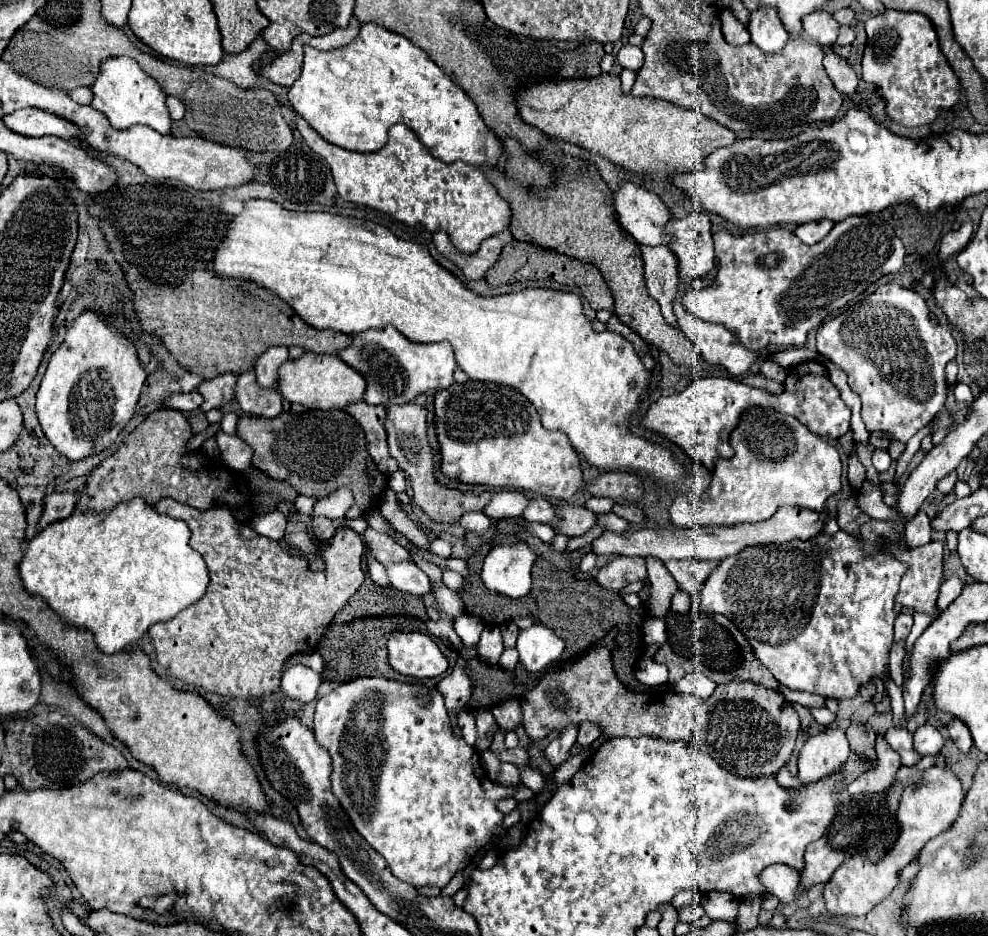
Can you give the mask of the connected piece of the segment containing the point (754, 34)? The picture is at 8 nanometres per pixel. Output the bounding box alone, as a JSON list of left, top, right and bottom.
[749,7,789,53]

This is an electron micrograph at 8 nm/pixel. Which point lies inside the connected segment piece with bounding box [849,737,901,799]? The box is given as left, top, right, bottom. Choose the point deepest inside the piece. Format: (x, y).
(880, 779)

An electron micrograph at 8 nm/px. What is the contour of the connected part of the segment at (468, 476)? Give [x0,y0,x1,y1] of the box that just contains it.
[435,381,643,503]

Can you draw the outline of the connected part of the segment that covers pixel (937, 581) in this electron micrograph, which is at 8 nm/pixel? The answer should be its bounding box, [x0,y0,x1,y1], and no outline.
[895,541,943,611]

